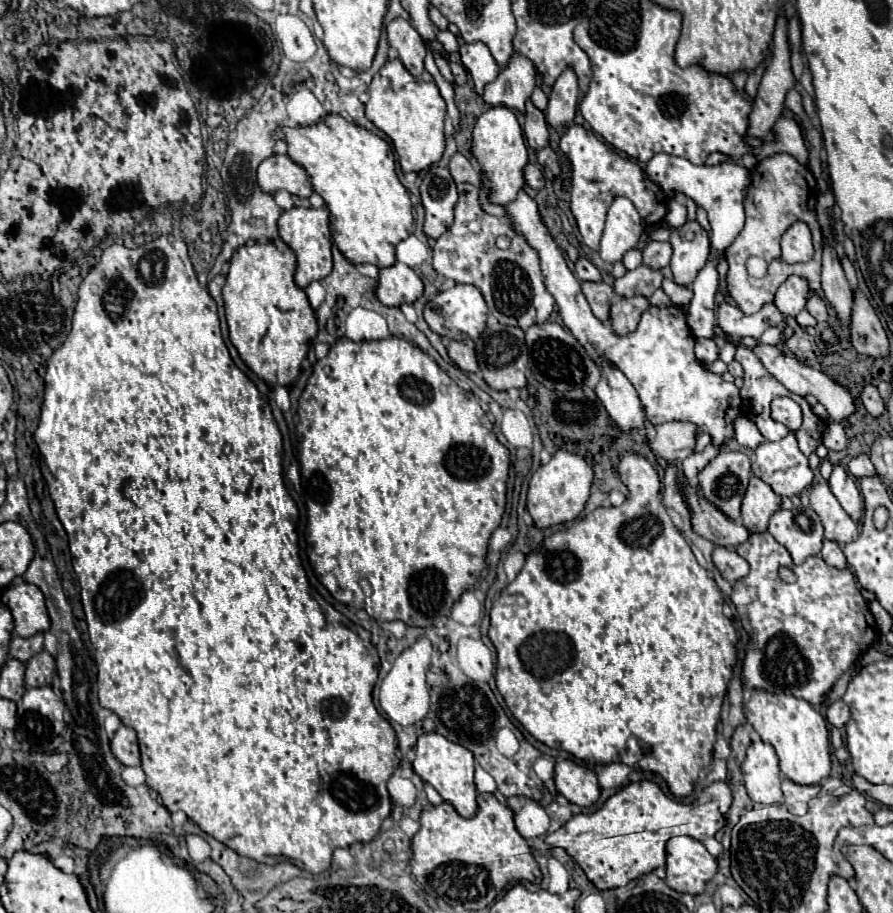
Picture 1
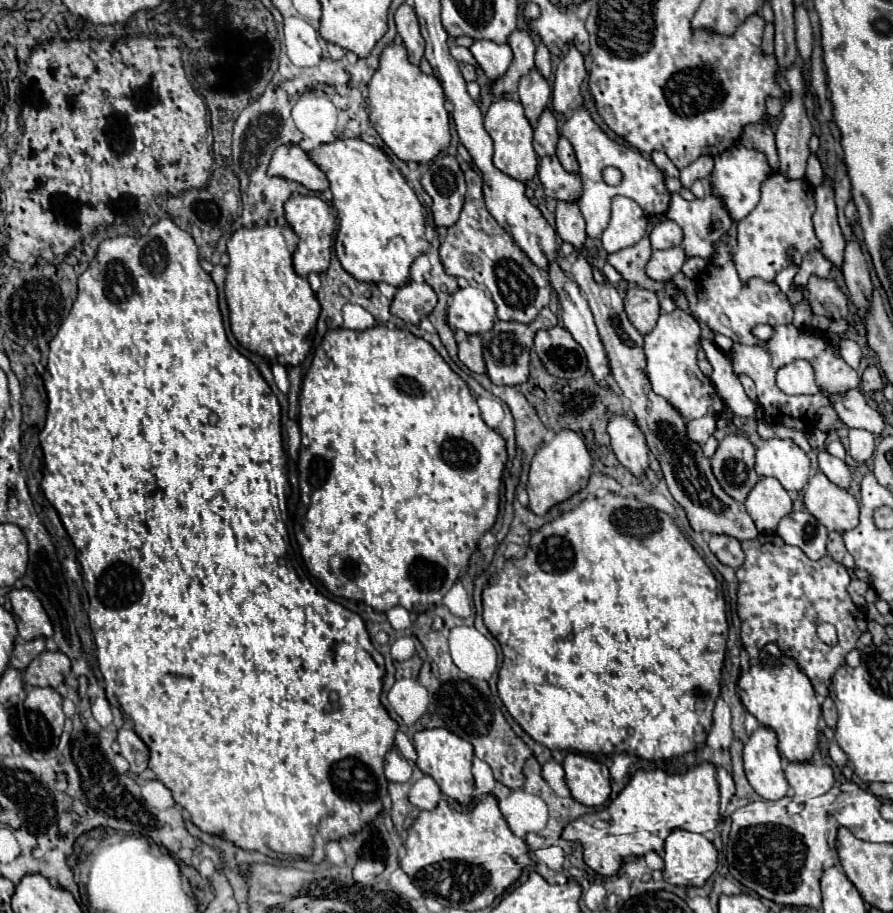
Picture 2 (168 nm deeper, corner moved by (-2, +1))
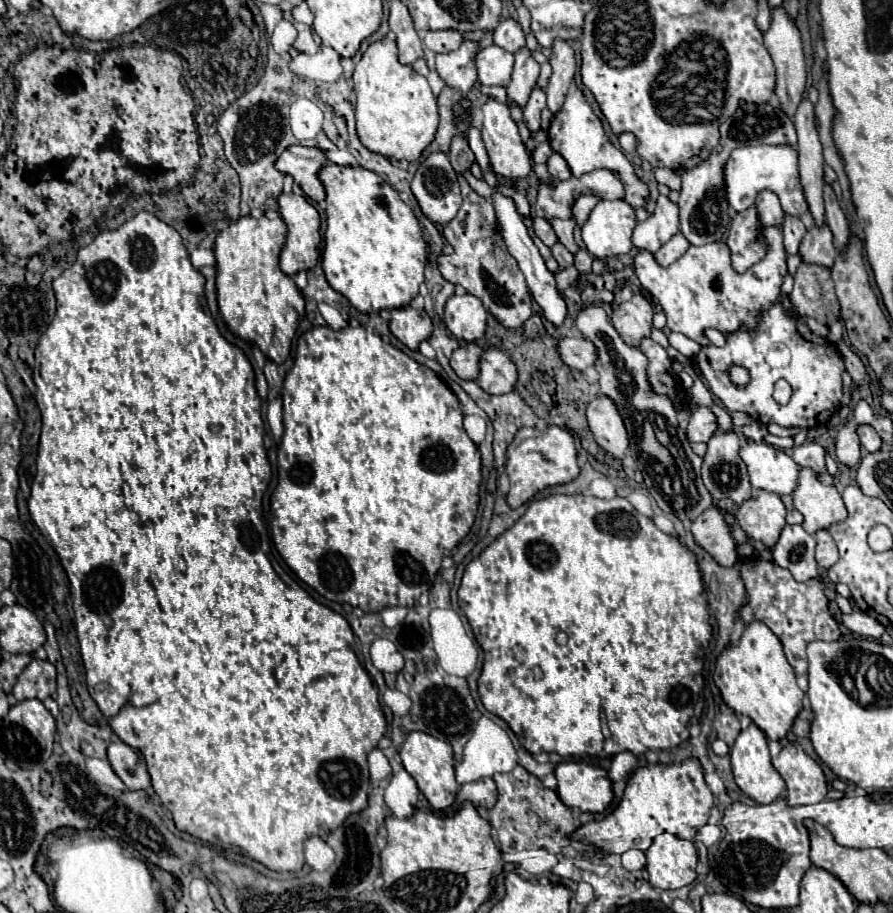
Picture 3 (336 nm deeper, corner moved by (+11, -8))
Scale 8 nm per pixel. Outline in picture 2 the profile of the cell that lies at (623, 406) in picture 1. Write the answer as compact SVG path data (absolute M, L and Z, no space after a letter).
M550 262L548 264L548 274L550 274L550 284L560 300L560 318L562 318L562 324L564 328L570 330L570 334L574 336L574 340L584 348L586 352L586 358L588 358L588 364L590 364L590 372L594 374L596 382L602 384L602 386L608 386L608 376L610 376L610 368L608 368L608 358L606 358L606 352L602 348L602 340L598 336L598 330L596 330L596 324L594 324L594 318L592 318L592 312L588 308L588 302L584 300L584 294L580 292L578 284L568 278L568 274L560 268L558 262Z

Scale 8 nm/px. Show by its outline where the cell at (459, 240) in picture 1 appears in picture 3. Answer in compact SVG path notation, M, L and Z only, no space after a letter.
M459 175L463 205L455 219L451 219L443 227L443 239L451 247L451 253L441 253L437 263L443 279L457 285L461 283L467 293L479 297L485 305L485 309L495 317L497 323L501 323L505 329L519 329L529 315L533 313L533 303L529 297L529 289L525 283L523 273L515 265L515 259L507 253L507 247L503 245L503 237L499 235L497 217L493 203L477 195L463 175Z

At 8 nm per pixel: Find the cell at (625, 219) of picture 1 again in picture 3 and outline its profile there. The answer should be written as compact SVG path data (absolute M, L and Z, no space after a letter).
M601 199L583 225L583 243L595 259L609 259L631 251L635 211L625 201Z

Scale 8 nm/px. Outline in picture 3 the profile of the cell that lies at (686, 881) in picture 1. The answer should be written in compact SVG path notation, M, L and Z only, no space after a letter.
M661 833L647 849L647 873L651 887L679 889L697 879L697 849L691 841Z

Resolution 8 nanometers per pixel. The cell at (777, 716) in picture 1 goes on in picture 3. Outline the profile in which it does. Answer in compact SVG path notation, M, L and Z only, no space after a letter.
M759 621L745 627L741 643L737 647L729 645L717 657L713 679L727 707L733 709L737 715L753 719L753 723L767 735L769 741L785 739L803 707L801 701L805 695L797 687L795 673L785 659L781 641L767 625Z

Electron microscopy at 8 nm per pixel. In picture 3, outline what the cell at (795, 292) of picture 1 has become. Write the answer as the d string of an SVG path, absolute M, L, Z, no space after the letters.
M827 225L809 227L807 235L801 241L799 255L801 255L803 263L815 263L815 265L821 265L821 267L833 267L837 253L835 253L835 247L833 247L833 241L831 241L829 227Z

